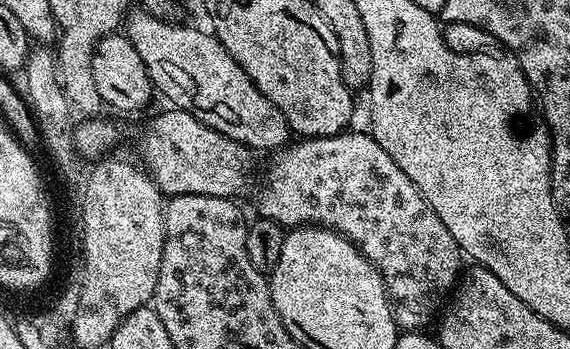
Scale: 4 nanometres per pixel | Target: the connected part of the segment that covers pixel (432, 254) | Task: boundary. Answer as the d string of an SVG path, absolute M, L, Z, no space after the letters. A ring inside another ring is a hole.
M352 133L325 138L300 138L296 143L293 141L275 151L268 166L268 179L256 194L255 213L262 218L272 218L285 228L305 224L326 226L353 242L382 276L397 327L404 332L416 332L427 327L424 325L439 313L455 287L462 270L460 264L464 261L460 245L418 188L414 188L410 176L406 176L406 172L402 172L402 168L398 168L390 156L386 156L386 148L382 148L371 133Z

